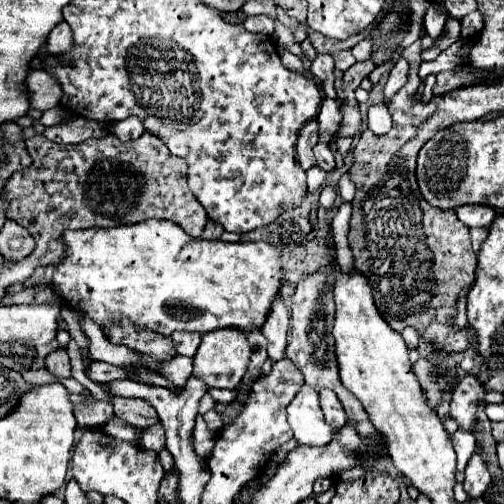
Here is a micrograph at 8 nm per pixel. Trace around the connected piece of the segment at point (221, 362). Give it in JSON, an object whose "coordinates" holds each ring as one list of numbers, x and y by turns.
{"coordinates":[[219,330,203,334,203,342,193,358,193,374,203,378,211,388,235,388,249,364,249,342,235,338,237,330]]}

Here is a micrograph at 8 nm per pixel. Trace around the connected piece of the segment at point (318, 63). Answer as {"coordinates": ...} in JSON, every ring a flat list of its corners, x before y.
{"coordinates":[[319,54,313,64,311,64,311,74,321,82,321,88,323,92,329,96,329,98,335,98,337,100,337,94,335,94,335,88,333,88,333,58,329,54]]}

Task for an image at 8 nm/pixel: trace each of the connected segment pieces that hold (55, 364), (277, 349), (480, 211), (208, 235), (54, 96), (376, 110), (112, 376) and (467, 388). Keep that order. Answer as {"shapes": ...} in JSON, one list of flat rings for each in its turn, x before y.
{"shapes":[[[59,348,59,350,55,350,55,354,47,356,47,370,53,376,57,376,59,380,71,376,71,364,69,364,69,356,67,356,65,348]],[[281,298,275,300,275,306,271,308,271,314,267,316,267,322,263,324,263,336,269,342,269,358,273,362,279,362,285,358,285,346,287,346,287,326,289,314,285,310,285,304]],[[459,206,455,214,469,228,489,228,497,212,491,210,491,206]],[[207,220,205,230,203,230,203,238,205,240,217,240,221,234,223,234,223,226,217,224,217,222,213,222,213,220]],[[31,70,25,80,25,86,29,92,29,102,37,110,45,112,61,102,63,96,61,84,45,70]],[[373,104,367,110,369,130,375,134,387,134,391,130,391,114,385,104]],[[89,362,85,366,85,374,95,384,105,384,111,380,125,380,125,376,127,376,119,366,113,366,107,362]],[[465,376,453,390,451,398,451,416,461,424,463,430,473,432,473,422,475,422,475,412,479,402,503,402,503,394,499,392,485,392,483,384,473,378]]]}

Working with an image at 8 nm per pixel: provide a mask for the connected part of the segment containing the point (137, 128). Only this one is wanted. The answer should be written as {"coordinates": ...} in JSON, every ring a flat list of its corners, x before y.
{"coordinates":[[127,118,123,122,115,122,111,132,115,136,119,136,119,140,125,142,125,140,137,140,145,132,145,128,143,128,143,122,139,118]]}

